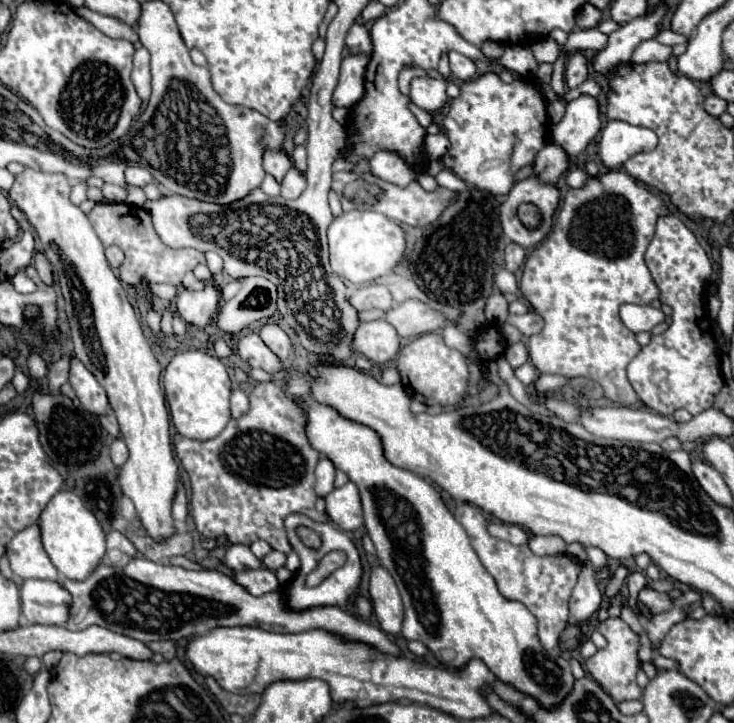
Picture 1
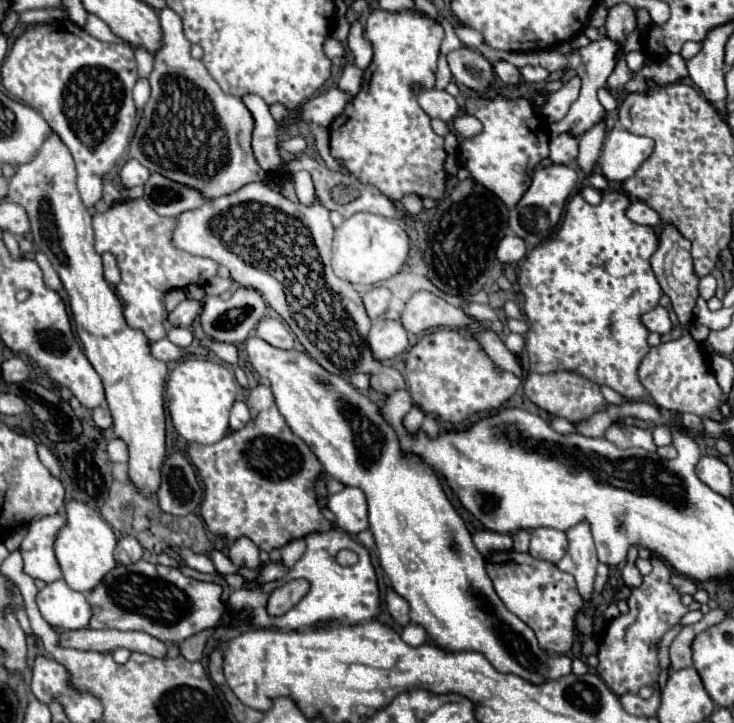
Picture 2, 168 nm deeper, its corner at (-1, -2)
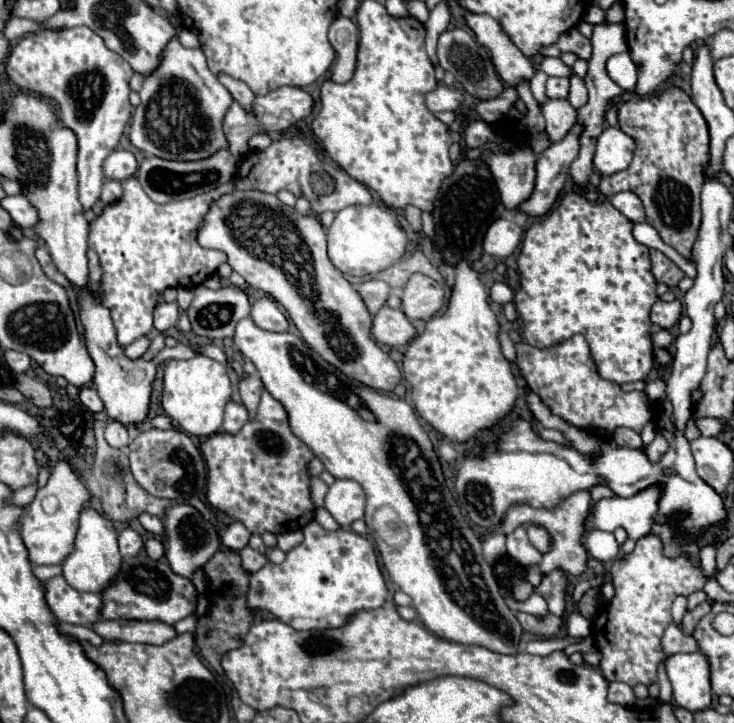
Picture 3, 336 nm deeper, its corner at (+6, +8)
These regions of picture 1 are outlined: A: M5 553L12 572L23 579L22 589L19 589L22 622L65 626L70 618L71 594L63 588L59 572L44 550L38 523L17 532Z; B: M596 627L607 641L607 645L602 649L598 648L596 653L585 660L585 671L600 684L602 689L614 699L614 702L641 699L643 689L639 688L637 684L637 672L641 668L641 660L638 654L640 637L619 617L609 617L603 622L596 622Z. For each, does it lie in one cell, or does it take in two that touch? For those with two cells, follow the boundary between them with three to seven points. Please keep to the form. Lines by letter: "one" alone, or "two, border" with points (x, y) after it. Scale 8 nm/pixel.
A: two, border (23, 580), (38, 578), (59, 581)
B: one

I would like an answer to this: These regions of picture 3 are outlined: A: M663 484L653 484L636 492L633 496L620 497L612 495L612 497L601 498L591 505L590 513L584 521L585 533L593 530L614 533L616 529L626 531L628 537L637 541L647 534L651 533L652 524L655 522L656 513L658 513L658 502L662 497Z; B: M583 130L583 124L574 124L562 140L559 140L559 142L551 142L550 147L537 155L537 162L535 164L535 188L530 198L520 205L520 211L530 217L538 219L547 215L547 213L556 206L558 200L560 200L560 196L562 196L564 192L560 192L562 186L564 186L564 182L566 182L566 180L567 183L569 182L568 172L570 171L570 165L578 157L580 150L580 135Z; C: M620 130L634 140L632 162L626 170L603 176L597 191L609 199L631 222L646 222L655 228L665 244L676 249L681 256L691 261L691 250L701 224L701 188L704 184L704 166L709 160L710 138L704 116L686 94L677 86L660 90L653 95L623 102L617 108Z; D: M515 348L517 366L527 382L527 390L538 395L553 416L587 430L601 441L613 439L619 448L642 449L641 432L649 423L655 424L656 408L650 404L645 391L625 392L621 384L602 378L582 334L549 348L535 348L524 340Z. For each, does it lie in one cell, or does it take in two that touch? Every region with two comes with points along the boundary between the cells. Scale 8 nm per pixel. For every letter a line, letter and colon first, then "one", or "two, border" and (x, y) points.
A: one
B: one
C: two, border (609, 199), (618, 191), (631, 191), (643, 206), (645, 221)
D: two, border (640, 434), (630, 428), (619, 427), (613, 433), (613, 438)

